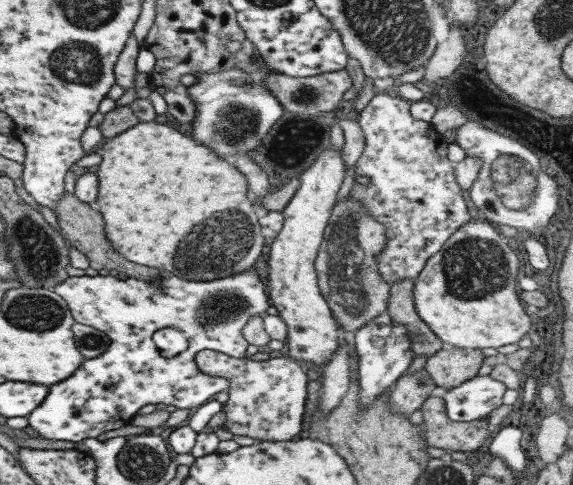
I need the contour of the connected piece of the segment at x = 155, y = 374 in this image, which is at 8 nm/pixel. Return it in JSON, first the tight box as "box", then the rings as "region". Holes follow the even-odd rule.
{"box":[26,267,271,443],"region":[[[254,267],[218,280],[188,281],[161,272],[162,280],[148,283],[126,278],[119,280],[113,273],[97,276],[66,278],[53,291],[66,302],[75,323],[91,326],[107,334],[109,345],[104,353],[91,359],[84,359],[77,370],[68,378],[47,387],[44,400],[26,416],[27,426],[37,432],[40,438],[67,440],[80,443],[86,438],[95,438],[106,432],[129,424],[136,412],[148,404],[172,405],[175,409],[190,409],[201,406],[212,399],[217,392],[226,391],[228,381],[221,376],[210,376],[196,368],[194,357],[200,351],[216,351],[232,358],[244,357],[248,343],[241,330],[251,316],[266,314],[271,310],[269,298],[264,294],[264,282],[258,278]],[[160,328],[174,328],[184,332],[188,346],[171,358],[160,355],[150,336]]]}

